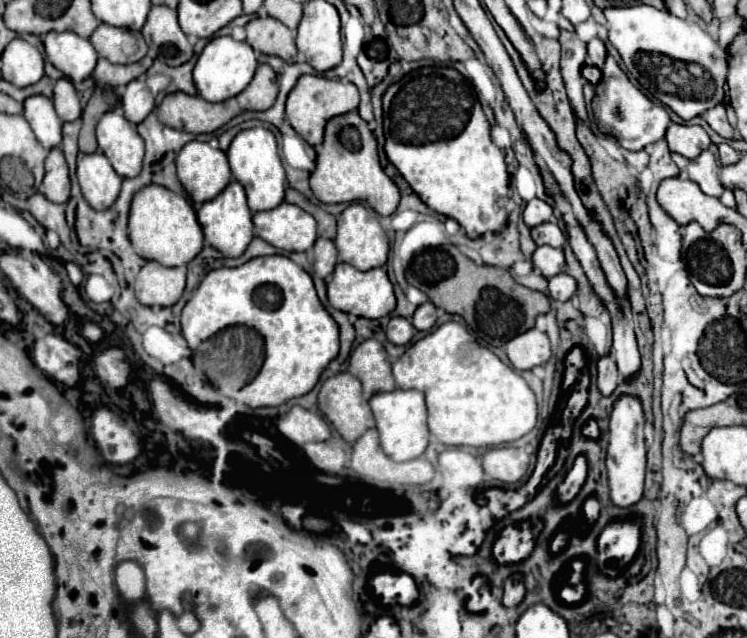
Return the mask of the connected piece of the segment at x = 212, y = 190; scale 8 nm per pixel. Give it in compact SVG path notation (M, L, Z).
M191 140L177 154L177 176L195 208L205 200L213 200L213 196L231 182L225 152L199 140Z

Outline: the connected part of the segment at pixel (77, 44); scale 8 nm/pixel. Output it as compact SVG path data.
M49 32L43 44L47 60L73 84L89 78L99 58L89 40L77 36L75 32Z

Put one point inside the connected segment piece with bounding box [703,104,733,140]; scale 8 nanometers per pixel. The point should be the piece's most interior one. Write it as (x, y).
(716, 116)

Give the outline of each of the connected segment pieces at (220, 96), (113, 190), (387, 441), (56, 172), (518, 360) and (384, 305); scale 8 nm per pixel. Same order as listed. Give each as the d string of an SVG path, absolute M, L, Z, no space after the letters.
M217 36L203 48L195 64L193 82L195 82L197 94L209 102L223 102L227 98L233 98L247 88L257 66L259 66L259 60L247 42L237 42L231 36Z
M103 152L83 154L77 160L77 178L83 198L95 210L107 210L115 204L123 178L117 176Z
M395 382L393 392L381 392L371 398L371 410L377 420L377 430L381 438L383 452L395 460L395 462L407 462L413 458L423 456L429 442L429 430L427 430L427 408L425 408L425 396L417 392L415 388L403 390Z
M53 148L45 160L45 178L41 192L45 198L57 204L65 204L69 200L69 190L71 190L71 180L67 172L67 162L63 158L63 152L59 148Z
M537 328L523 332L507 342L507 356L517 370L531 370L543 366L551 358L551 346L545 332Z
M345 262L337 264L337 268L331 276L331 282L327 284L327 296L329 296L329 304L333 308L347 312L347 314L361 316L361 318L383 318L383 316L391 314L397 306L393 284L389 282L385 266L361 272L361 270L353 268L351 264L345 264Z

